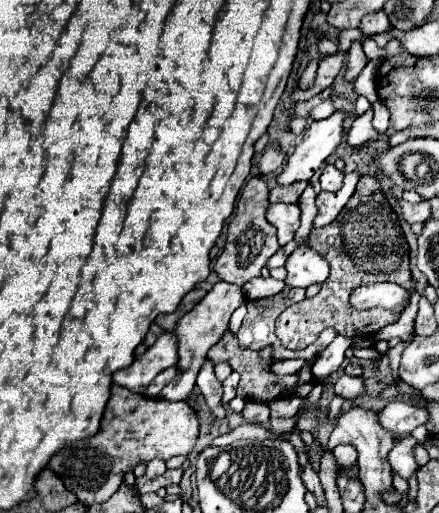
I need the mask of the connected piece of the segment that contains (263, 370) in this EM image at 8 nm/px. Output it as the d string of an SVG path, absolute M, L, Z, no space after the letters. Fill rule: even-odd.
M226 330L224 336L210 348L208 352L208 358L212 362L228 362L232 366L232 370L240 372L240 384L238 384L238 396L240 398L246 398L246 400L252 400L252 402L264 402L264 404L270 404L272 400L278 400L278 398L288 398L296 392L296 388L300 386L300 376L298 374L286 374L286 376L280 376L280 374L274 374L272 372L272 352L254 352L254 350L244 350L238 346L238 340L236 336Z

